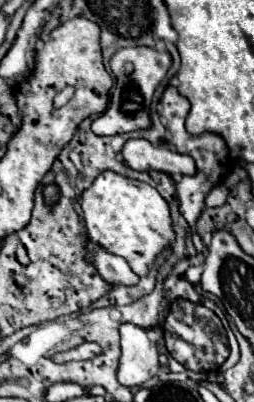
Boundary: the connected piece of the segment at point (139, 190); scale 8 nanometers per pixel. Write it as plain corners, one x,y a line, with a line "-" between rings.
117,172
99,174
81,196
81,208
89,240
129,262
137,276
145,276
155,256
175,240
169,206
165,198
145,182
125,178

